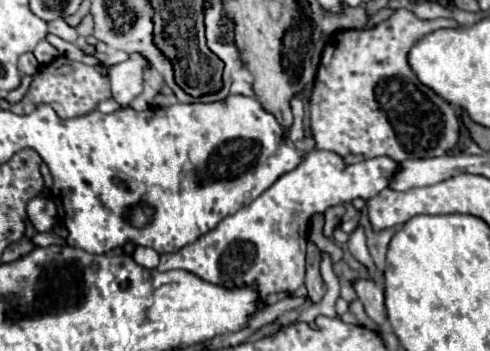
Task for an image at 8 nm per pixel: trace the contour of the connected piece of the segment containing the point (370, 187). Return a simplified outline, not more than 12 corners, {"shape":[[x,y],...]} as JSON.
{"shape":[[313,149],[157,269],[263,297],[305,279],[313,213],[389,187],[399,163]]}

